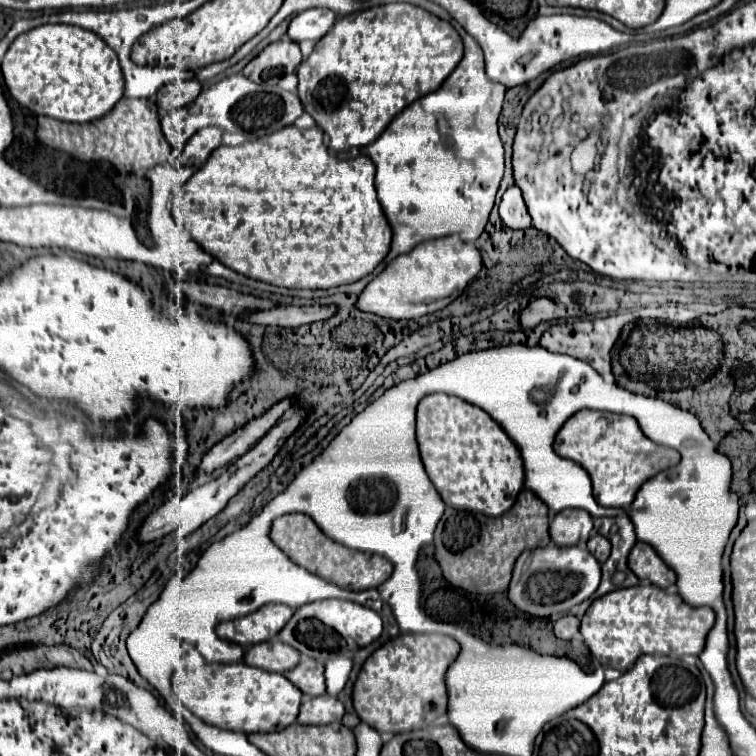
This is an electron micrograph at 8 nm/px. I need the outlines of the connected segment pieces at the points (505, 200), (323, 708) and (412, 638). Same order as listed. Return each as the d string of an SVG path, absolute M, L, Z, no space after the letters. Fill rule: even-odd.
M519 186L507 188L507 192L503 194L501 204L499 204L499 214L501 214L503 224L513 230L517 230L517 228L525 230L531 226L531 216L527 212L527 206L525 206Z
M317 696L317 698L305 698L301 704L301 712L297 716L299 724L331 724L341 720L345 714L343 704L329 696Z
M399 634L383 644L363 664L353 686L353 706L361 722L391 734L427 724L427 704L447 704L445 672L459 650L453 638L441 634Z

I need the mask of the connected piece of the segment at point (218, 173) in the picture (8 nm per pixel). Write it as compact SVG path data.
M287 126L253 142L219 146L181 188L171 194L171 216L223 266L283 288L335 288L371 274L387 256L391 228L375 192L375 164L367 156L339 160L323 144L323 130Z

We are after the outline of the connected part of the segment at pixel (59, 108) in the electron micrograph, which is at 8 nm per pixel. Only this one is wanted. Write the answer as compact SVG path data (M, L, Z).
M43 24L15 38L1 62L1 74L21 106L75 124L105 116L123 96L125 84L115 52L97 34L69 24Z

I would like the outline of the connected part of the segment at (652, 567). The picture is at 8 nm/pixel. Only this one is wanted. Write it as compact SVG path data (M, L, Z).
M635 542L629 552L629 568L637 578L649 580L659 588L669 588L675 584L675 572L659 558L659 554L645 542Z

